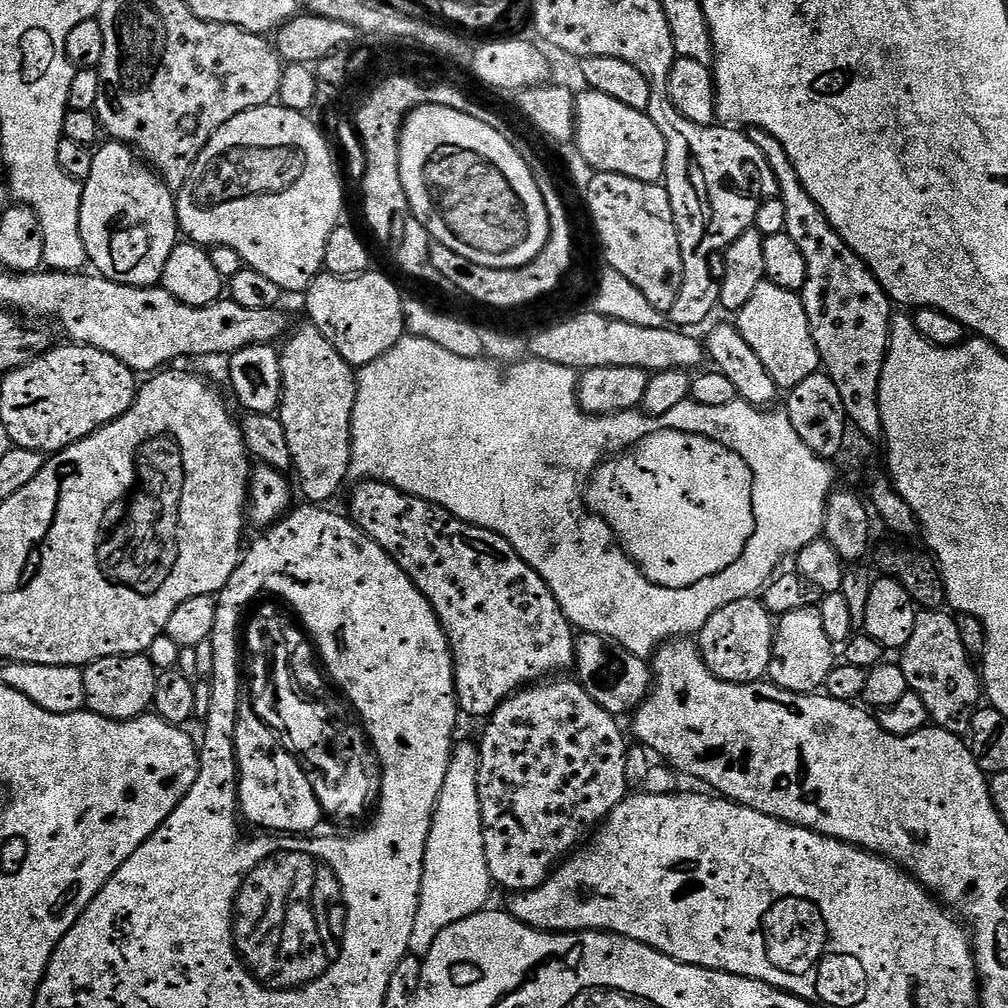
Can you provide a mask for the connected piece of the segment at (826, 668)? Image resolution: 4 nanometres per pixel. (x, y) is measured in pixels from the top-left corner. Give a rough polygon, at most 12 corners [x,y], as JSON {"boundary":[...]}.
{"boundary":[[816,608],[775,625],[767,679],[815,693],[837,663]]}

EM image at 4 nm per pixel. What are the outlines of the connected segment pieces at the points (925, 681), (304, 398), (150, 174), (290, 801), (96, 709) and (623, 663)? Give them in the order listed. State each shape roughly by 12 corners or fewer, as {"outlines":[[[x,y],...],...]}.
{"outlines":[[[917,611],[898,657],[930,714],[982,700],[957,617]],[[310,322],[280,353],[298,492],[324,506],[352,466],[357,373]],[[101,143],[80,237],[105,280],[150,288],[178,243],[174,192]],[[241,699],[238,812],[268,834],[322,817],[305,765]],[[147,655],[98,658],[83,673],[87,711],[133,720],[152,708]],[[596,632],[576,636],[574,676],[617,718],[654,688],[645,657]]]}

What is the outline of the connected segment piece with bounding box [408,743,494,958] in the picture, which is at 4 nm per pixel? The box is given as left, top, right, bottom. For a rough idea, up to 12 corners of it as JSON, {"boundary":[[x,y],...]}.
{"boundary":[[453,747],[408,943],[423,958],[494,892],[480,749]]}

